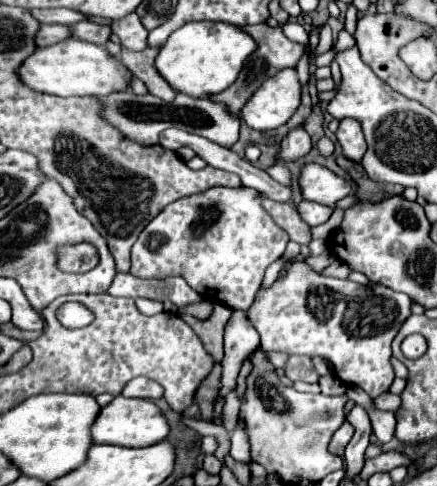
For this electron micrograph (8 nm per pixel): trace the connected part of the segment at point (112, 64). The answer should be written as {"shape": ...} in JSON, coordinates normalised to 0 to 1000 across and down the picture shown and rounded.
{"shape":[[[149,78],[130,91],[85,99],[43,140],[43,165],[98,193],[121,198],[240,198],[249,189],[291,185],[291,169],[304,156],[277,128],[245,111],[236,95],[190,86],[176,78]]]}

